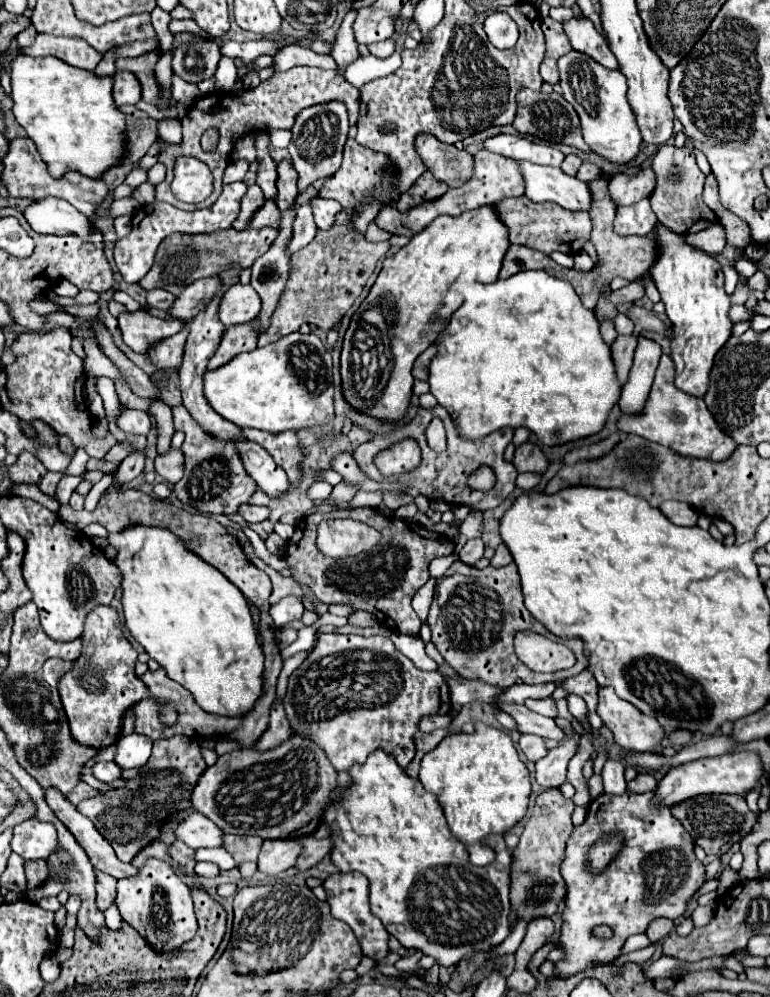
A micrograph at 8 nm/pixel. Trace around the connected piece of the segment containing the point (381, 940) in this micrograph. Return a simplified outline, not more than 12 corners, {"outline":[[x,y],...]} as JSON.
{"outline":[[360,873],[324,881],[332,915],[352,927],[362,955],[376,963],[390,933],[370,913]]}

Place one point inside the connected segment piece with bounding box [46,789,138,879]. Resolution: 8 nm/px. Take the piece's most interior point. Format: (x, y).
(99, 851)

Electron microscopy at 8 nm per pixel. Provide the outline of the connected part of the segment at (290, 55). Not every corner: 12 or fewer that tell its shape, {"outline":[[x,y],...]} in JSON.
{"outline":[[290,45],[274,57],[274,69],[314,66],[336,69],[331,56]]}

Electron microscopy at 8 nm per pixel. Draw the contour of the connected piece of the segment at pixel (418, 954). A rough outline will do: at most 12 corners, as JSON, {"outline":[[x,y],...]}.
{"outline":[[423,953],[412,955],[400,958],[395,967],[400,972],[415,972]]}

